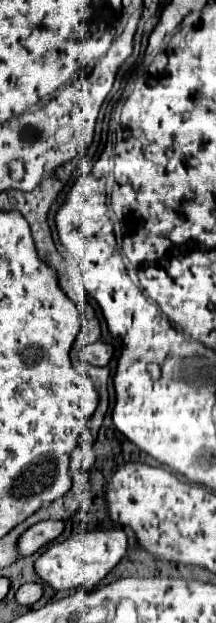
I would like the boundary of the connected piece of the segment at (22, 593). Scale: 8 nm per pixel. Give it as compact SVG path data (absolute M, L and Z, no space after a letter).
M28 582L28 584L20 586L20 590L16 592L16 600L18 600L20 604L24 604L24 606L30 606L30 604L38 602L38 600L42 598L42 594L44 594L42 584L38 584L38 582Z

